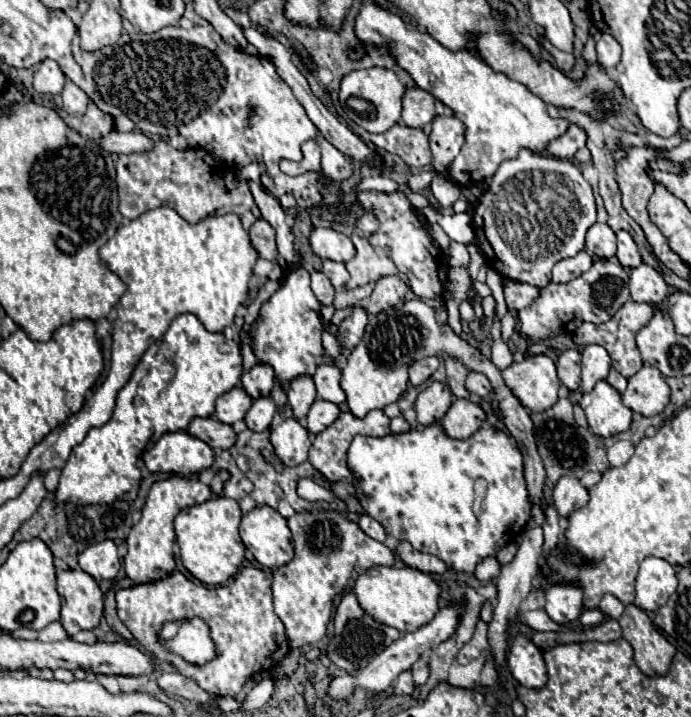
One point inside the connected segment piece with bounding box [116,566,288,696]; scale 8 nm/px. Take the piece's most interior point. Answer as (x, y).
(248, 634)

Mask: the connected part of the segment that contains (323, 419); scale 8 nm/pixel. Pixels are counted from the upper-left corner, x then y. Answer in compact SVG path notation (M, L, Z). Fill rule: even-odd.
M316 400L306 416L306 428L310 434L318 434L322 430L326 430L336 418L338 418L340 410L336 404L328 404L326 400Z

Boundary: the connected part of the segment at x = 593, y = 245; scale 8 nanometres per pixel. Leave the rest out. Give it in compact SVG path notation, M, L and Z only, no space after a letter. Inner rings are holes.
M596 222L586 234L586 252L604 260L616 256L616 236L608 224Z

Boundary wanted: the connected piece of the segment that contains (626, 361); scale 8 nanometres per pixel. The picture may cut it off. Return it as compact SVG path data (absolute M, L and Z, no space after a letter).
M630 300L616 312L616 316L612 316L612 320L608 320L604 324L598 324L598 326L594 326L590 322L584 322L582 326L578 326L572 340L578 346L588 346L588 344L604 346L608 350L610 358L612 358L614 370L618 370L622 376L630 378L642 368L642 358L640 358L640 352L636 348L636 334L650 322L652 314L654 314L654 310L652 310L650 304L638 304L638 302Z

